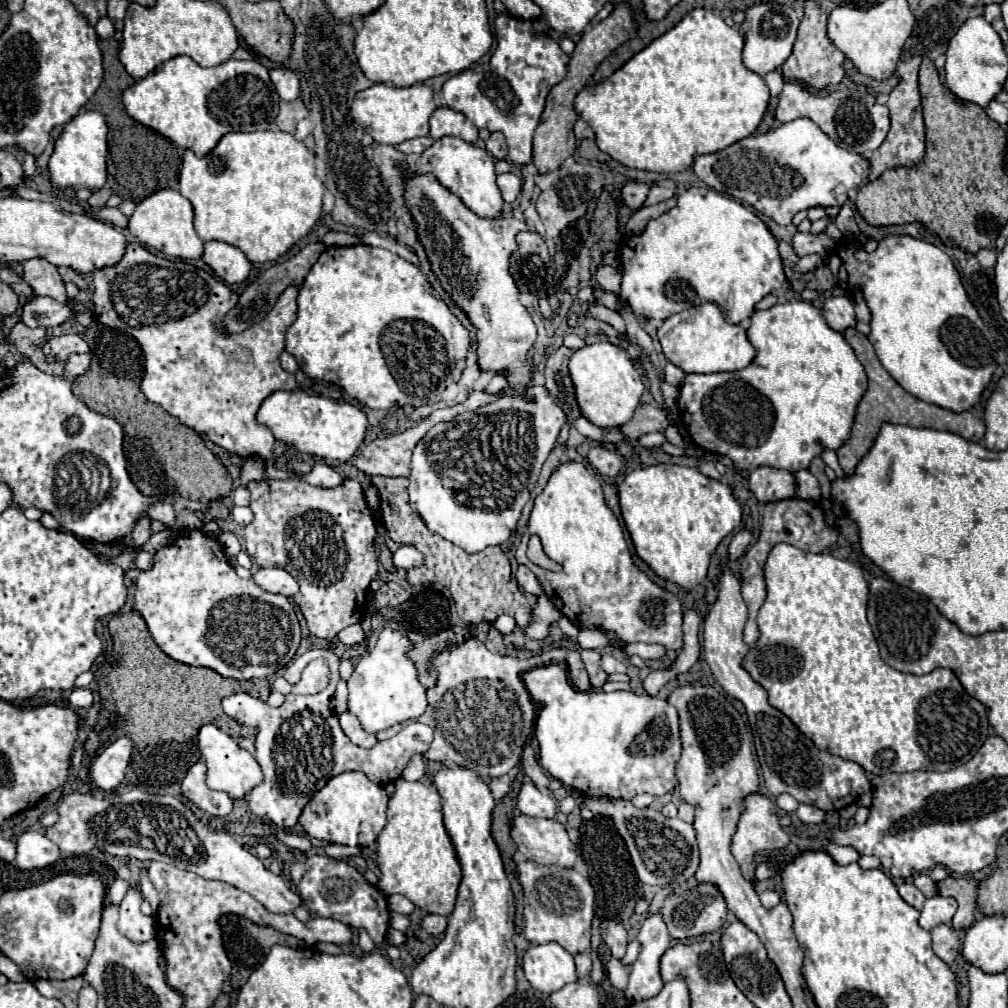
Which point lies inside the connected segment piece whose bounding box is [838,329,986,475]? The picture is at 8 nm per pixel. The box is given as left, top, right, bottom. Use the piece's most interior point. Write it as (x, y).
(885, 401)

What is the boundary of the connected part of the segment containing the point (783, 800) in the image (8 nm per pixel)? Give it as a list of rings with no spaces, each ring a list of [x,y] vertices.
[[[782,793],[782,795],[778,795],[778,799],[776,799],[776,805],[784,811],[784,813],[788,813],[788,815],[794,815],[794,811],[798,809],[798,801],[794,799],[794,797],[790,797],[788,793]]]

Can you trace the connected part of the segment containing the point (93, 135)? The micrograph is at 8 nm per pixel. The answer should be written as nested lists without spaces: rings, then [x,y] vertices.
[[[86,111],[66,123],[60,139],[56,141],[54,153],[48,161],[48,171],[54,185],[66,189],[90,189],[98,191],[106,183],[106,155],[108,155],[108,129],[106,119],[98,111]]]

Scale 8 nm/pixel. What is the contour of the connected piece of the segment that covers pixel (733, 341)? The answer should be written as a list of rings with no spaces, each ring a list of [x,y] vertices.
[[[714,303],[690,307],[682,313],[668,317],[664,325],[658,329],[658,339],[668,361],[680,367],[684,373],[738,371],[750,365],[756,357],[756,349],[748,341],[746,329],[742,325],[726,323],[720,307]]]

